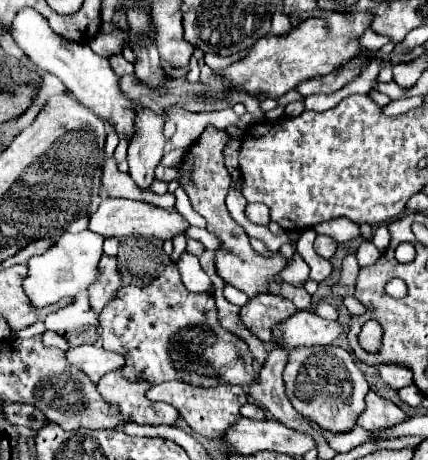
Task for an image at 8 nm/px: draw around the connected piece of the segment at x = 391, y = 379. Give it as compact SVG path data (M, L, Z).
M378 364L378 372L380 372L382 380L388 382L396 390L412 384L412 370L408 366L402 366L402 364Z

